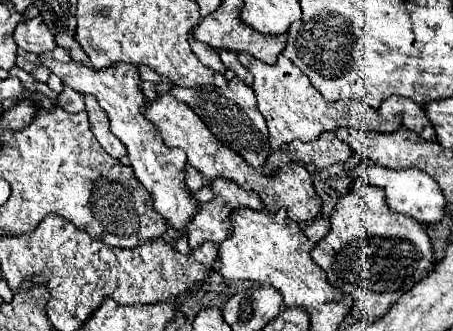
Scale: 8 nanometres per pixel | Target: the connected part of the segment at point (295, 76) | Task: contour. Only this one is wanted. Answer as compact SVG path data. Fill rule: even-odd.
M238 53L240 63L254 75L254 95L258 99L258 109L266 119L266 125L270 129L270 147L276 151L284 143L290 143L294 139L300 141L314 141L324 131L336 131L338 127L354 127L362 131L382 131L392 133L398 131L402 125L400 117L394 117L390 121L384 121L384 117L372 109L364 107L360 101L326 101L320 91L310 83L310 79L284 55L278 57L276 65L264 65L256 61L248 53Z

